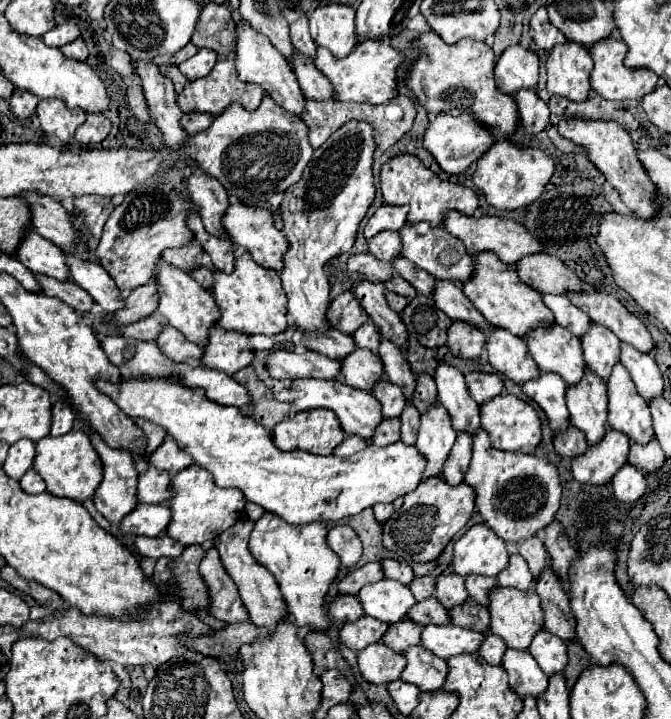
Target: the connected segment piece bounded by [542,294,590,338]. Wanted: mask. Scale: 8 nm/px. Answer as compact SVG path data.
M548 294L548 296L542 296L542 298L544 298L544 304L554 312L556 324L568 328L578 338L582 338L588 332L590 318L580 308L576 308L566 296Z

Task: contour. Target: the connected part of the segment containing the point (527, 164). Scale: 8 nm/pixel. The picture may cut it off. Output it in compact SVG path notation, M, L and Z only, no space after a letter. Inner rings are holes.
M498 140L484 152L472 170L472 182L486 196L486 202L498 210L518 210L530 206L554 174L552 158L538 148L520 148L510 140Z

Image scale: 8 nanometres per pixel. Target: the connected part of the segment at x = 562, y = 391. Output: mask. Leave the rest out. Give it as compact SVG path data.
M542 372L540 380L530 380L528 384L522 384L522 392L532 398L544 412L554 434L566 432L568 428L568 408L566 408L566 384L564 380L560 380L560 376L556 376L554 372Z

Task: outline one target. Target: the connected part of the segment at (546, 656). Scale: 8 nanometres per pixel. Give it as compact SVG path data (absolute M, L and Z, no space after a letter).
M540 630L532 642L532 648L528 650L538 666L542 668L542 672L546 676L554 676L564 672L566 664L568 664L568 652L566 652L566 642L560 640L558 636L552 636L546 630Z

